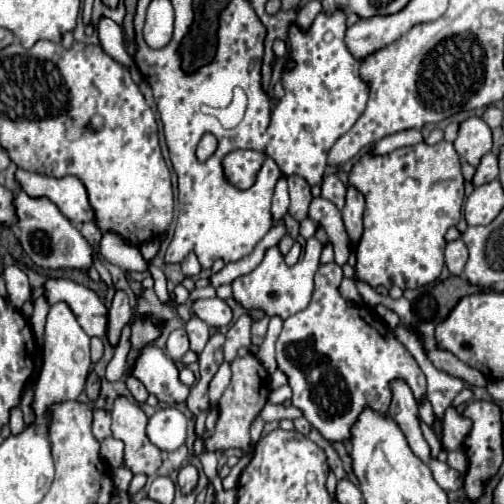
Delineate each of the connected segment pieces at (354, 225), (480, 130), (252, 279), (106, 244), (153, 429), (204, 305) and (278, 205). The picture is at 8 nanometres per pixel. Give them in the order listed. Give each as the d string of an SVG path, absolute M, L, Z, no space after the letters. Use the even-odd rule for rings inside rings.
M353 186L347 188L347 202L343 212L343 222L347 228L347 234L351 238L353 244L359 242L361 234L363 234L363 212L365 212L365 198L359 190L355 190Z
M469 118L461 124L459 136L453 142L457 154L471 166L479 166L481 158L491 150L491 128L481 118Z
M315 237L310 238L306 242L302 258L297 264L287 266L281 252L277 248L269 248L265 252L265 260L251 274L245 274L233 280L231 288L233 288L235 302L241 304L245 310L259 310L269 318L279 316L281 320L287 320L295 312L305 310L311 302L311 294L315 288L314 276L320 265L322 249L323 245L319 240ZM271 294L277 294L277 296L271 296Z
M103 234L101 240L101 254L115 266L119 266L121 270L127 272L145 272L149 268L149 264L143 260L143 256L139 254L139 248L123 242L119 236L115 234Z
M161 408L147 422L147 438L165 452L173 452L185 444L187 418L177 408Z
M207 298L207 300L195 300L191 304L191 310L197 318L207 322L213 328L227 326L231 322L231 308L225 300L219 298Z
M281 176L277 186L275 186L275 194L273 194L273 220L281 220L287 214L289 208L289 192L287 192L287 178Z

